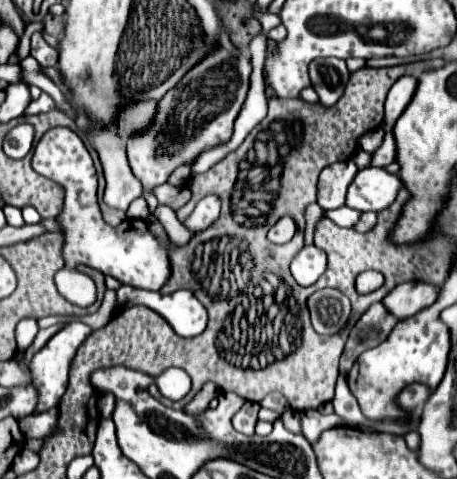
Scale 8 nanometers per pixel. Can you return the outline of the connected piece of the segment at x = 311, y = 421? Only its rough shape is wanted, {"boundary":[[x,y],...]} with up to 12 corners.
{"boundary":[[320,411],[302,413],[302,435],[310,443],[326,431],[326,417]]}

